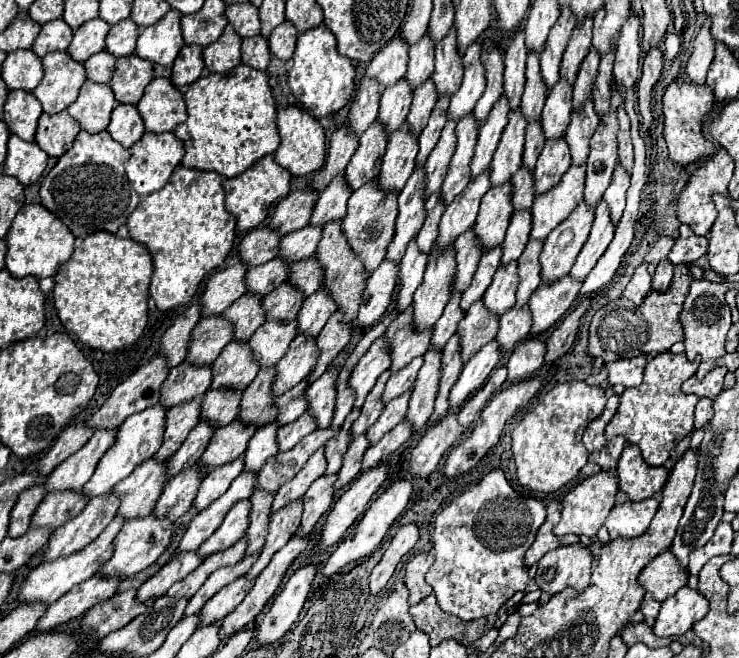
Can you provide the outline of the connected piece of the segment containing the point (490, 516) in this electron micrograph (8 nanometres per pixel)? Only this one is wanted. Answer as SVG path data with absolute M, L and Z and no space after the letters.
M503 470L489 472L477 486L457 496L435 516L431 534L435 562L427 572L427 582L439 606L461 620L477 620L497 614L515 592L537 590L525 566L525 552L545 518L545 504L515 494Z

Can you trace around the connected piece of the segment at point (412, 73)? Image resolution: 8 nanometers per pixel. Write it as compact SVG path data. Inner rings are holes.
M425 34L423 40L413 44L409 48L409 64L407 64L407 74L405 80L411 86L411 90L419 88L423 80L427 80L433 72L433 42Z

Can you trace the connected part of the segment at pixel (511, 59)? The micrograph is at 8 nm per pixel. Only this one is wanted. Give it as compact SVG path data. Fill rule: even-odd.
M517 32L511 38L509 48L505 50L505 74L503 74L503 96L507 98L511 110L519 108L519 100L525 86L525 36L523 32Z

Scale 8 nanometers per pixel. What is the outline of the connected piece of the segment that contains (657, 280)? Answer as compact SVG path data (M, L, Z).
M663 260L659 266L657 266L657 272L653 276L653 290L657 292L665 292L669 286L671 286L671 280L673 280L673 264L669 260Z

